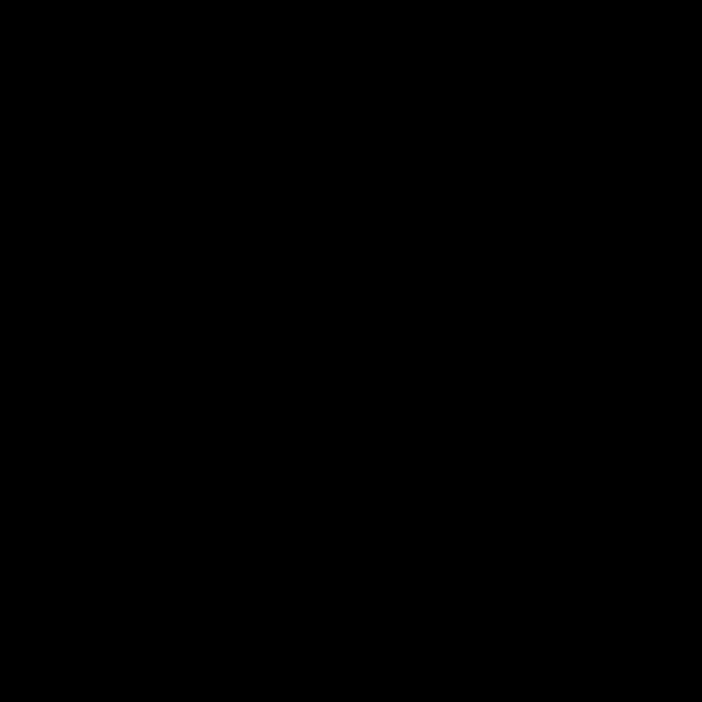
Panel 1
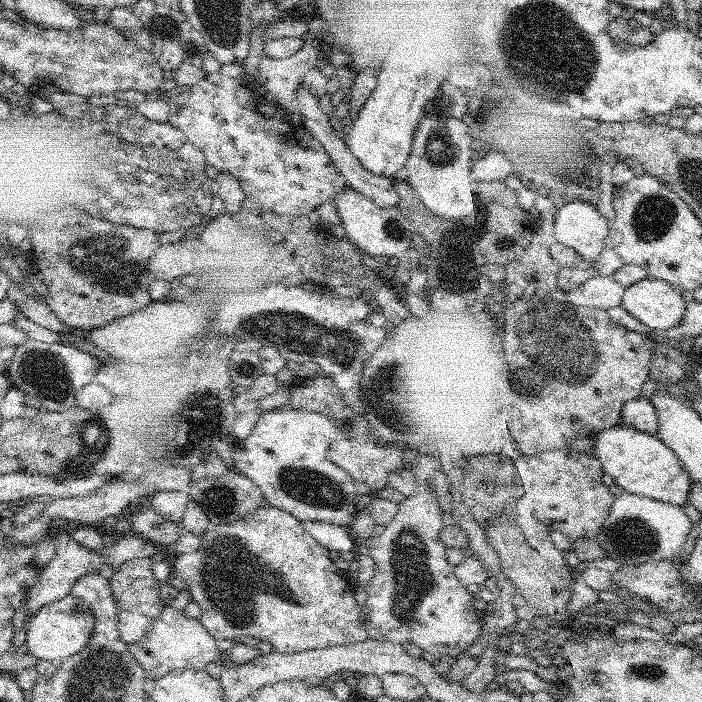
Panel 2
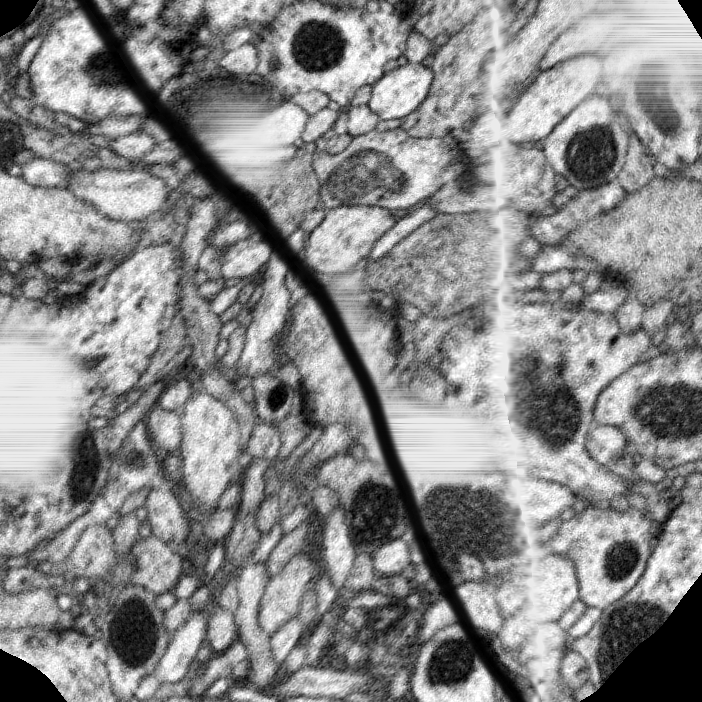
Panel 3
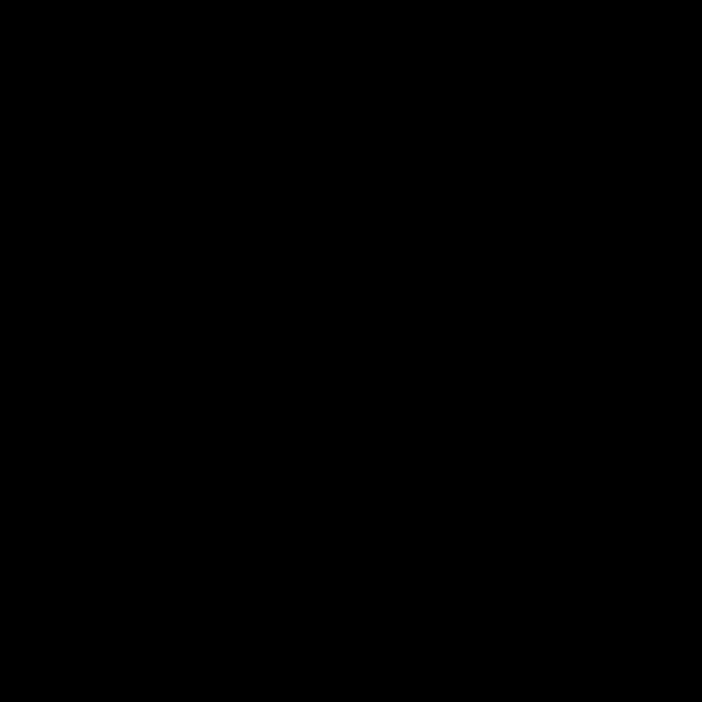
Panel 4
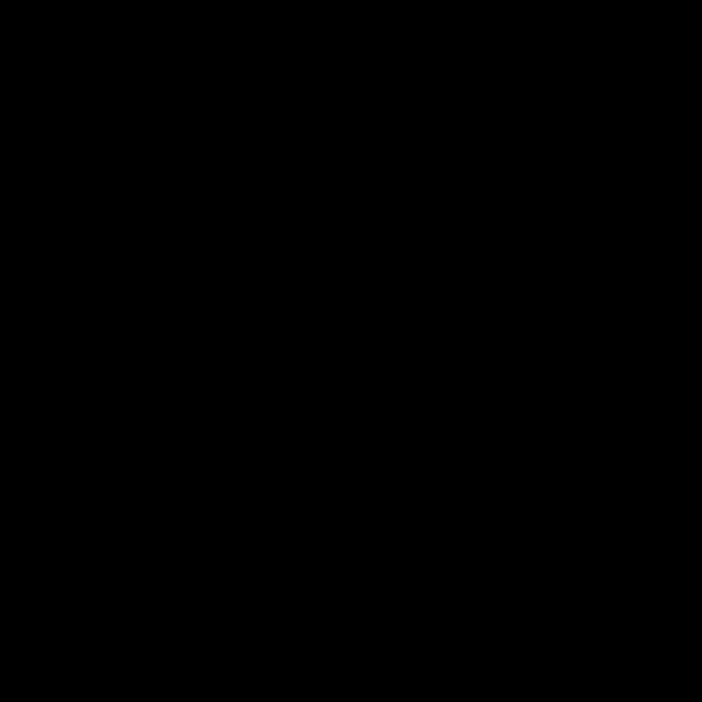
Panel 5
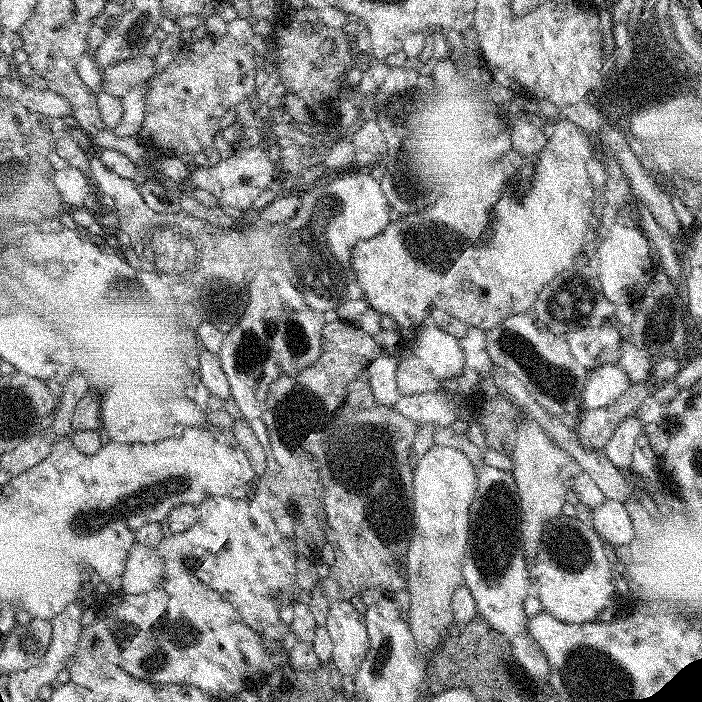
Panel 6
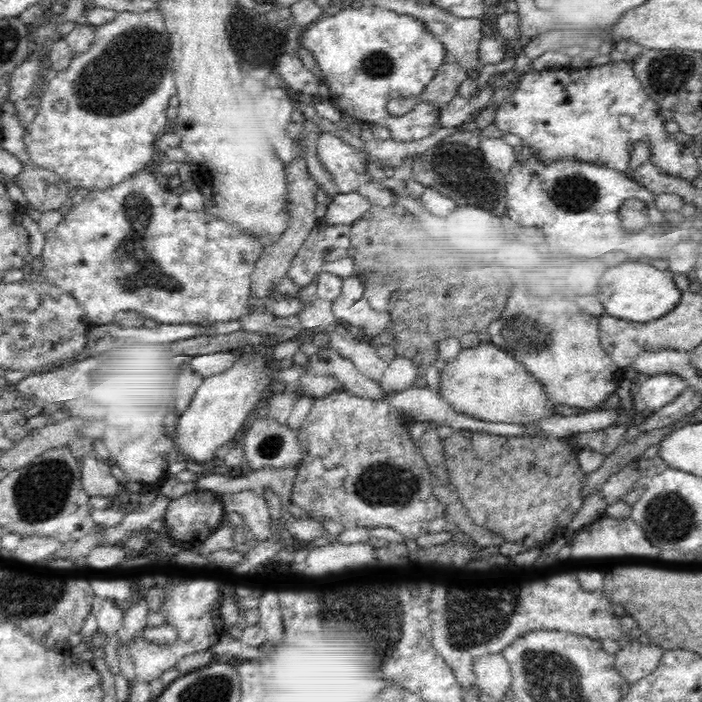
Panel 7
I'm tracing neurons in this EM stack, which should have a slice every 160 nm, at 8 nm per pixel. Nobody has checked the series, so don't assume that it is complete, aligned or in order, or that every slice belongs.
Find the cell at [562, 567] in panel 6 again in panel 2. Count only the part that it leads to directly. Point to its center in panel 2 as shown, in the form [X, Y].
[655, 304]

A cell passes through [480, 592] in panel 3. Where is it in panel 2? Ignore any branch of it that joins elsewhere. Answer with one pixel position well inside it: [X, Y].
[175, 641]

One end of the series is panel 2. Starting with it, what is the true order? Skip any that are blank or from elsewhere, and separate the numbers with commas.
2, 3, 7, 6

